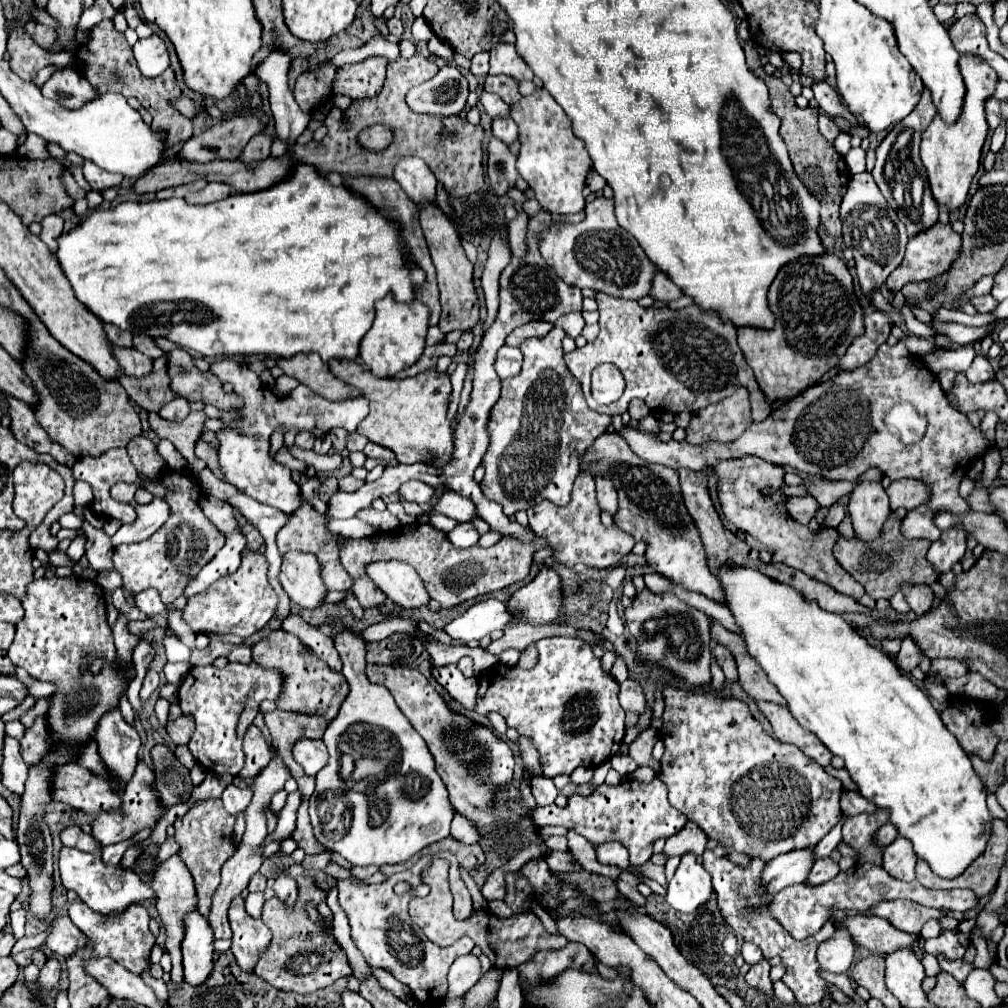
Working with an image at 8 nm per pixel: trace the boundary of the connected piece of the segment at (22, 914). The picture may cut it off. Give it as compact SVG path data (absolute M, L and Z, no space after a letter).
M21 908L10 912L10 925L16 940L22 938L25 934L26 910Z

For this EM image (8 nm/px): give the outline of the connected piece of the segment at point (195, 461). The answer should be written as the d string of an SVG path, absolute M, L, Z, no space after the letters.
M149 412L151 430L157 432L159 438L169 440L183 454L183 458L189 460L187 468L193 474L199 474L205 468L205 462L193 454L195 438L199 438L199 430L203 430L205 418L207 416L203 412L189 412L185 420L165 420L159 418L157 412Z

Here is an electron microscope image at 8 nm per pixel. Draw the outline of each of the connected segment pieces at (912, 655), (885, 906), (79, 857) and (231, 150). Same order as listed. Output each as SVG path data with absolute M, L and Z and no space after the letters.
M903 638L901 642L901 650L897 654L897 664L903 672L911 672L913 668L919 666L919 662L925 658L925 654L921 652L921 648L917 646L917 642L913 638Z
M887 900L887 902L879 902L869 912L873 916L883 916L897 930L903 930L907 934L919 934L921 926L929 918L943 916L943 912L939 912L935 908L921 906L921 904L911 902L911 900Z
M63 846L59 852L59 872L61 882L67 890L77 892L77 896L95 912L105 916L115 916L117 910L125 910L131 904L151 900L155 896L155 890L147 882L141 882L139 876L133 870L123 870L119 866L105 866L101 858L95 858L93 854L67 848Z
M235 116L223 120L199 136L189 138L177 152L177 160L187 162L213 162L235 160L251 136L259 134L263 124L253 116Z

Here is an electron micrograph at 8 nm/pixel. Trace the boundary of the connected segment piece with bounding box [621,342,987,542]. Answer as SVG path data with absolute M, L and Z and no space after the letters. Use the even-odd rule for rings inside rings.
M897 342L895 346L881 344L879 350L875 352L875 356L871 358L871 362L867 362L851 372L843 372L843 370L835 372L829 378L809 386L799 396L779 404L771 412L771 416L765 418L763 422L753 422L745 430L745 434L731 444L709 442L707 446L691 446L687 442L675 442L675 440L661 442L655 434L645 434L645 432L639 432L637 428L623 428L621 434L627 438L631 450L637 456L641 456L647 462L669 466L673 470L679 470L679 468L703 470L705 466L707 468L715 466L715 462L721 462L723 458L737 458L743 454L753 454L753 456L759 456L771 464L793 466L799 472L805 472L807 476L827 478L827 480L855 480L867 468L873 468L873 466L879 468L883 475L892 481L902 478L923 480L933 490L931 500L925 506L919 506L919 508L907 512L907 516L901 520L901 534L905 538L925 538L931 542L941 536L941 530L931 522L931 510L951 510L951 512L965 512L967 510L965 500L959 496L959 482L961 482L963 474L967 472L967 464L987 450L987 440L981 436L981 430L973 428L969 424L967 416L955 412L955 408L945 402L945 394L943 394L935 374L925 366L925 362L921 358L909 354L901 342ZM901 402L913 404L917 408L917 412L927 418L925 436L915 444L903 444L897 436L893 436L887 430L887 426L883 422L887 410L891 410L895 404L901 404Z

